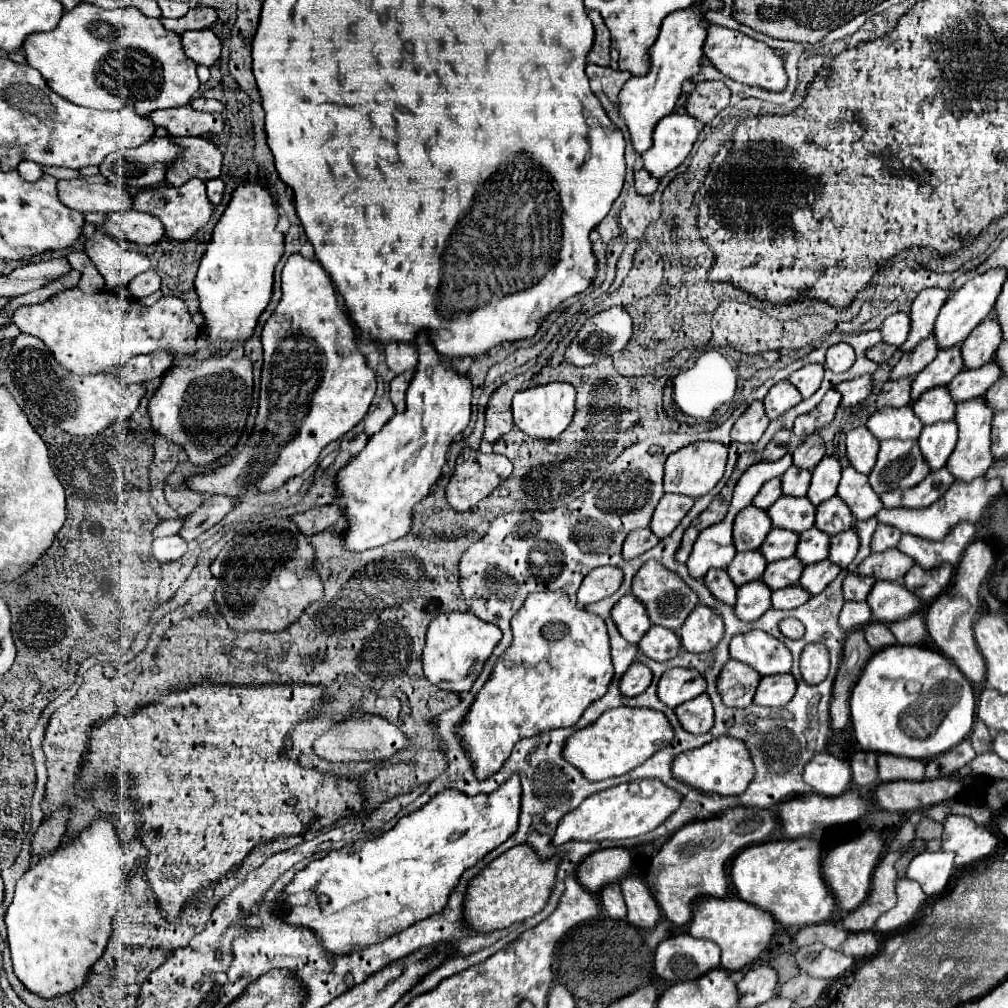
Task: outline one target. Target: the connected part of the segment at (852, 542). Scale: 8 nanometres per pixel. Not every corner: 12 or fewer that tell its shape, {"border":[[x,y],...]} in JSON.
{"border":[[856,528],[832,536],[830,560],[846,568],[858,552]]}

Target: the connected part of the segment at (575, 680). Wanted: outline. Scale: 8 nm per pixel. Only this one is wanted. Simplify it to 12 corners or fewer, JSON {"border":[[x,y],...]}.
{"border":[[530,594],[458,728],[480,780],[614,678],[606,622]]}

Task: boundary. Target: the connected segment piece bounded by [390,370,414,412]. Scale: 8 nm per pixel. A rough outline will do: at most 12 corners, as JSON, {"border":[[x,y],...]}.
{"border":[[404,372],[390,382],[396,412],[406,410],[406,390],[414,372]]}

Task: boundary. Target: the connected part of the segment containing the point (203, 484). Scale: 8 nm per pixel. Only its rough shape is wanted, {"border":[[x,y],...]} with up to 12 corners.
{"border":[[316,260],[262,330],[252,434],[184,478],[278,490],[370,408],[376,374]]}

